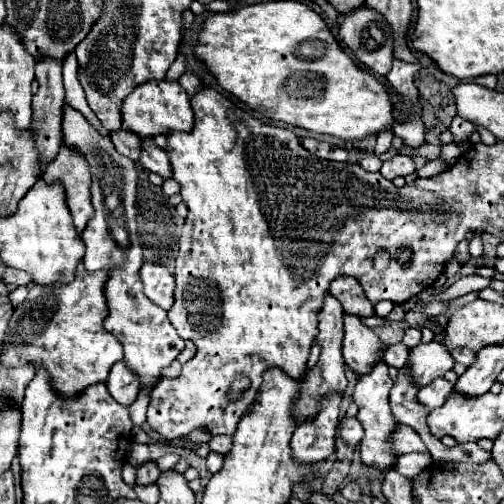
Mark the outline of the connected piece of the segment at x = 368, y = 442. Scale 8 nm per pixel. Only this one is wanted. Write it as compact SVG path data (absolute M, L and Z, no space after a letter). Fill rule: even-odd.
M385 361L375 363L373 369L367 375L359 375L355 391L353 391L353 403L359 407L357 419L361 421L361 425L365 429L365 437L363 437L361 445L359 445L361 461L367 463L367 465L379 467L379 469L389 469L395 463L395 457L397 457L397 453L393 453L389 443L387 443L389 433L397 425L397 421L393 419L391 409L389 409L389 391L393 387L393 381L391 381L387 371L389 371L389 365Z

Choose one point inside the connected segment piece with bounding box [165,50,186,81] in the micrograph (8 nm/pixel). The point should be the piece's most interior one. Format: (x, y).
(177, 68)

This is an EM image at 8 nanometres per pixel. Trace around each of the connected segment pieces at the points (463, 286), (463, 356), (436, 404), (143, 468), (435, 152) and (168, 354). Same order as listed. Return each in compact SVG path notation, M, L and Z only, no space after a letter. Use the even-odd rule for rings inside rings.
M476 274L462 277L444 292L437 294L436 300L451 301L470 292L482 290L490 286L491 280Z
M455 349L455 351L451 351L451 357L457 363L463 363L465 367L469 367L475 361L475 353L473 351L467 351L467 349Z
M441 377L441 379L435 379L429 385L421 387L417 397L419 397L419 403L423 407L427 407L429 411L435 411L435 409L439 409L445 403L445 399L447 399L447 395L451 391L453 391L453 383L449 383L449 381L445 381Z
M147 461L137 467L137 485L151 485L159 477L159 467L155 461Z
M424 143L421 147L415 149L403 146L400 149L399 154L409 156L421 156L427 158L428 160L434 160L435 158L440 157L441 147L429 143Z
M63 107L63 135L65 143L77 147L81 155L91 165L91 195L95 217L87 223L81 239L87 245L87 253L83 257L85 269L111 269L109 281L105 285L109 317L105 319L105 329L113 333L125 347L123 361L131 371L141 377L141 385L149 385L161 379L161 369L167 367L185 347L185 341L179 337L175 327L171 325L167 311L151 303L141 291L139 267L143 263L141 241L135 223L135 191L137 191L137 169L131 159L117 153L109 137L101 137L87 119L75 111L73 107ZM119 233L125 233L123 239L117 239Z

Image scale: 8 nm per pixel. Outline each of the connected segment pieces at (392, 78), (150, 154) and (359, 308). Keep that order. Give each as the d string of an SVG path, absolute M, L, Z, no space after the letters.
M393 59L393 67L391 71L387 73L387 81L389 85L401 95L399 101L411 105L417 101L417 87L413 83L415 79L415 73L421 69L421 63L415 61L415 63L405 63L401 59Z
M141 139L141 157L139 157L139 165L151 173L159 173L161 177L169 179L171 177L171 167L169 167L169 159L165 155L163 149L159 149L153 139Z
M339 275L339 279L331 281L329 291L331 291L331 295L335 295L343 303L343 309L347 313L359 315L359 317L375 315L373 303L365 297L365 291L363 291L361 283L355 277Z

